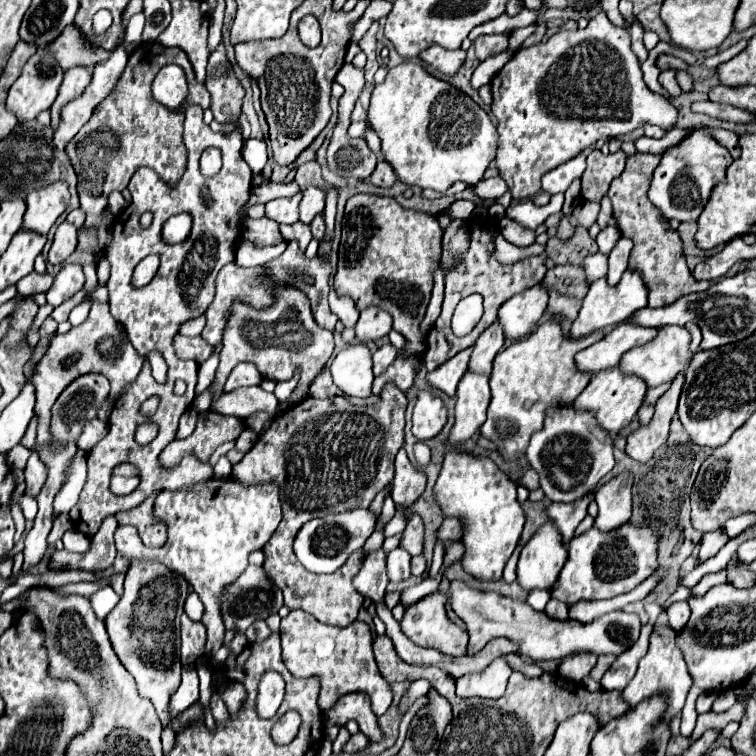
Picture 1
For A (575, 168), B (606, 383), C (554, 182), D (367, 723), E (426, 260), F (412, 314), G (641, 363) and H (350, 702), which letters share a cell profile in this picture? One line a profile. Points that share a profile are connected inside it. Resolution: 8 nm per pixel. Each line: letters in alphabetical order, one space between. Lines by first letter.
A C
B
D H
E F
G

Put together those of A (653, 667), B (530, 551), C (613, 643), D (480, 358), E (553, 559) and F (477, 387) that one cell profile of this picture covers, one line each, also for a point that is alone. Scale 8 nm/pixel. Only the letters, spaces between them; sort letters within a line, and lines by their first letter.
A
B E
C
D
F

